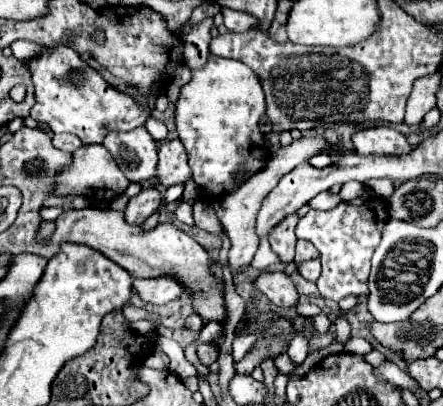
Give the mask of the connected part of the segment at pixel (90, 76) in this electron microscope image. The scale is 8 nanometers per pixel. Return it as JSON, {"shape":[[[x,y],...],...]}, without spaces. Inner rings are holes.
{"shape":[[[57,49],[45,61],[29,65],[35,85],[35,105],[31,117],[47,123],[53,133],[73,133],[85,145],[103,143],[109,131],[133,131],[143,127],[149,113],[127,93],[109,85],[93,67],[89,67],[73,49]]]}

